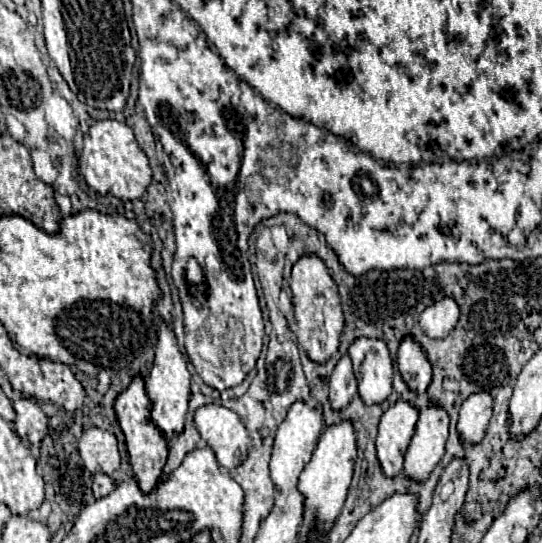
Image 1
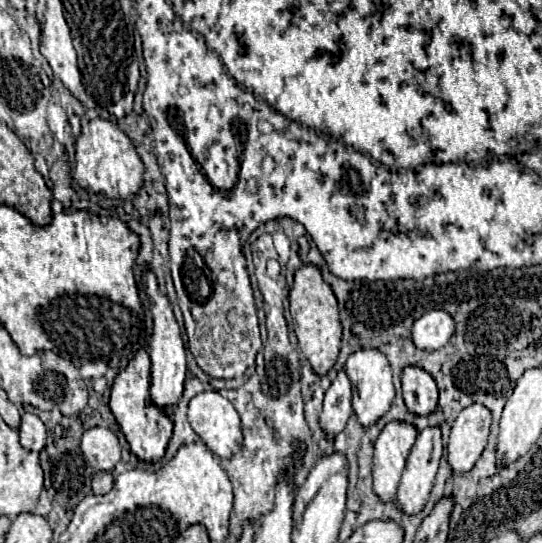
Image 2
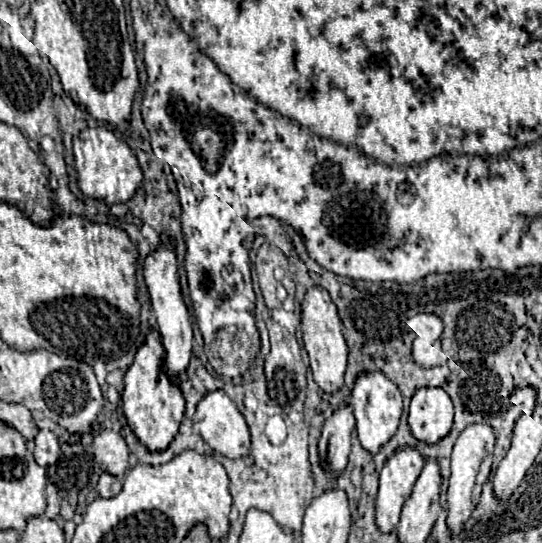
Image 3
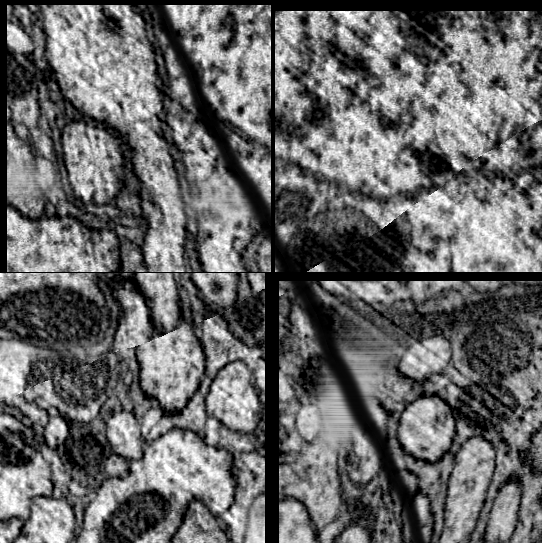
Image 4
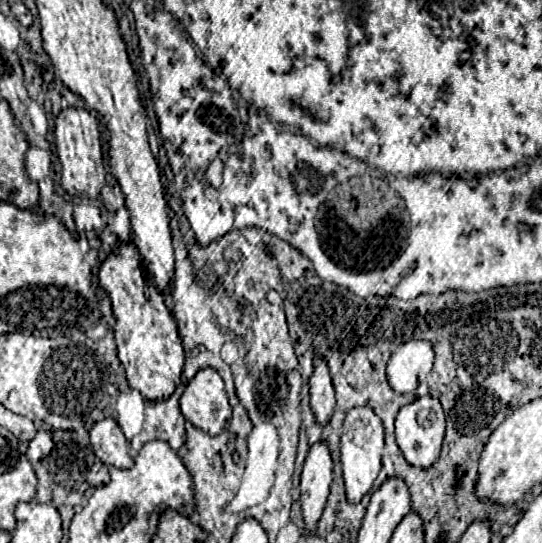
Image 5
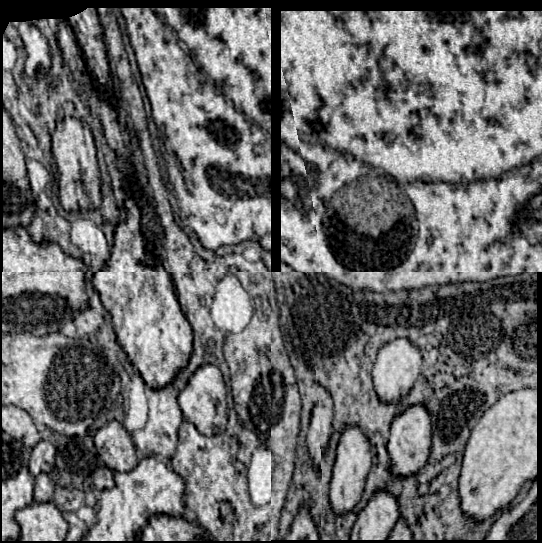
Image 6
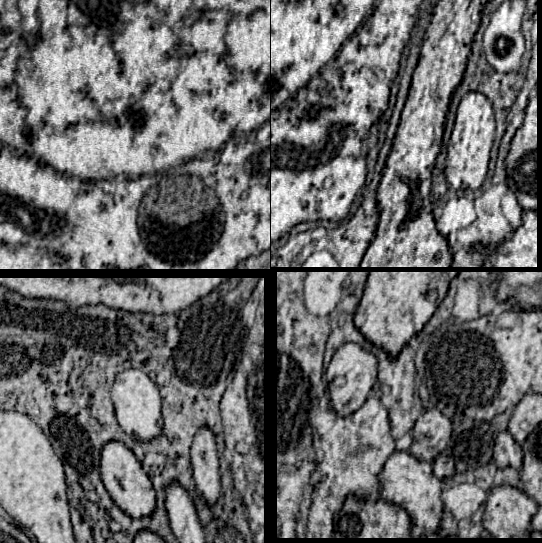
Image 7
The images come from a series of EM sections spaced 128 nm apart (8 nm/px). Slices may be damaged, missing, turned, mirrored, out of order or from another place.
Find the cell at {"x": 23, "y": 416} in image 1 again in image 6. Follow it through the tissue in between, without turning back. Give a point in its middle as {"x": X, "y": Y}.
{"x": 43, "y": 458}

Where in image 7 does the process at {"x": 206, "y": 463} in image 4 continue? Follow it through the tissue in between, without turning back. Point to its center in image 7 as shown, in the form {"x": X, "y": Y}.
{"x": 409, "y": 483}

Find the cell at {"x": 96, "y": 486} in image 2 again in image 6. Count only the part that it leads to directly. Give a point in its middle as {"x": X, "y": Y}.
{"x": 103, "y": 479}

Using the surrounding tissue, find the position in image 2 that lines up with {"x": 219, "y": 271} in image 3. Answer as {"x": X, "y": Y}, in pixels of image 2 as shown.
{"x": 211, "y": 265}

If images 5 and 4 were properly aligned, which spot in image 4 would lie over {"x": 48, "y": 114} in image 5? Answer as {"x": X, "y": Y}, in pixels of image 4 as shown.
{"x": 52, "y": 121}

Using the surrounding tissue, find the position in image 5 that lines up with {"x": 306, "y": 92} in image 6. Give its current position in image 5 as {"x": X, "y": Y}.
{"x": 297, "y": 90}

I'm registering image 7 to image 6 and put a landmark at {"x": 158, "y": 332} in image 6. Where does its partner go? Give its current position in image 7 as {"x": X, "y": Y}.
{"x": 391, "y": 321}

